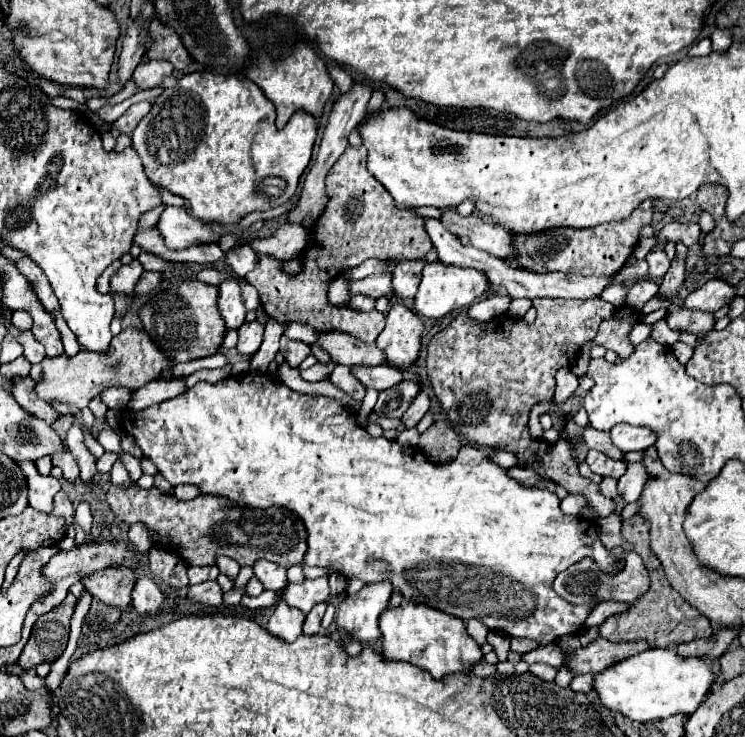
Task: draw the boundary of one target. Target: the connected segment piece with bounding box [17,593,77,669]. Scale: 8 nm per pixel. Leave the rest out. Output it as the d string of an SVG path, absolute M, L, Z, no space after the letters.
M67 595L57 609L41 615L31 631L31 637L19 657L23 669L33 669L39 663L53 663L65 651L69 639L69 621L75 611L77 597Z

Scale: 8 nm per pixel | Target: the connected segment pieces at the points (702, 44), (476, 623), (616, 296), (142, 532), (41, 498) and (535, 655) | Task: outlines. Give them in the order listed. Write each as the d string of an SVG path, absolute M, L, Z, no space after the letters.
M709 37L701 39L699 43L691 45L687 53L689 53L691 57L697 57L697 55L709 55L709 53L711 53L711 39L709 39Z
M469 619L469 621L467 621L467 629L469 629L469 635L471 635L479 645L487 643L487 633L489 633L489 629L487 629L479 619Z
M609 285L601 291L601 297L613 305L623 305L625 303L625 295L627 295L627 287L625 285Z
M133 525L129 529L129 543L133 545L135 553L147 553L151 549L151 545L153 545L145 525Z
M23 461L21 469L23 469L27 483L29 483L29 505L33 509L43 511L43 513L51 513L53 511L53 497L61 489L59 481L51 475L49 477L39 475L33 461Z
M549 643L545 647L537 647L533 651L527 651L521 655L521 661L525 661L527 665L533 665L533 663L547 663L547 665L553 665L553 667L561 667L563 661L565 661L565 653L555 645L555 643Z

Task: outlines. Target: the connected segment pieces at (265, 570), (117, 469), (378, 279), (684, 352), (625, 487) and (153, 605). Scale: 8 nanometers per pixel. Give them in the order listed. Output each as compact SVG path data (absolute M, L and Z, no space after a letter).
M261 559L253 565L253 571L255 571L255 577L263 583L265 589L281 591L287 585L287 571L279 565L275 565L275 563Z
M115 463L113 469L111 469L111 485L117 485L117 487L129 487L133 485L127 469L123 463Z
M389 273L387 275L369 275L365 279L351 279L347 283L347 289L349 289L349 297L353 295L365 295L365 297L381 297L381 295L393 295L393 289L391 289L391 277Z
M677 341L675 345L671 345L671 351L673 351L673 355L675 355L681 363L687 363L687 361L691 359L691 355L693 355L693 347L689 347L689 345L681 343L681 341Z
M629 463L627 473L617 481L617 491L625 505L635 503L639 499L645 481L647 481L647 473L643 463Z
M139 577L133 589L133 607L141 613L155 613L157 607L163 603L163 593L157 583L149 577Z

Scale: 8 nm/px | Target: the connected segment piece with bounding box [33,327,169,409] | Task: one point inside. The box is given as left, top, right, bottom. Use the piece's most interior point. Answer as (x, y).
(75, 380)

